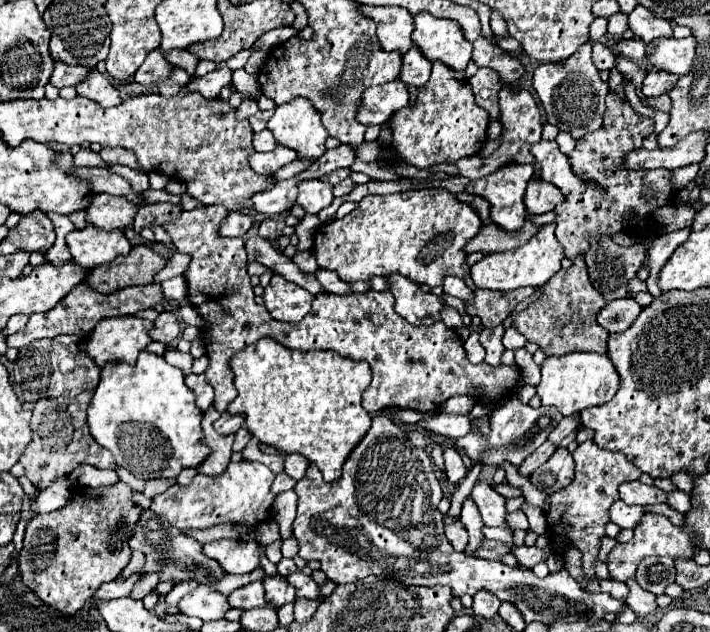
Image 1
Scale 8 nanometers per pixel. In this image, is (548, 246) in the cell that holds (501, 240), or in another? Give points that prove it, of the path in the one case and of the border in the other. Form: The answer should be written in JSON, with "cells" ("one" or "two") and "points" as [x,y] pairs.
{"cells":"two","points":[[485,254],[520,248],[528,243],[534,235],[538,234],[541,226]]}

